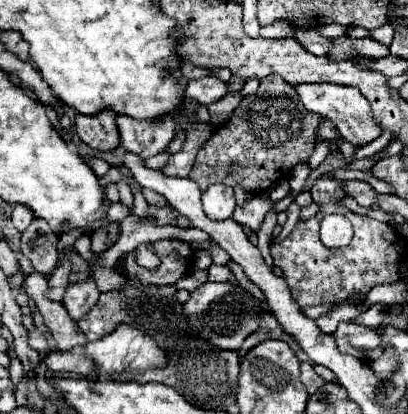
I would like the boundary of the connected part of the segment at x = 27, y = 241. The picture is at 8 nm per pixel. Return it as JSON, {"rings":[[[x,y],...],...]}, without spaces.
{"rings":[[[34,219],[22,233],[22,253],[35,270],[50,275],[58,263],[58,235],[44,225],[44,219]]]}

